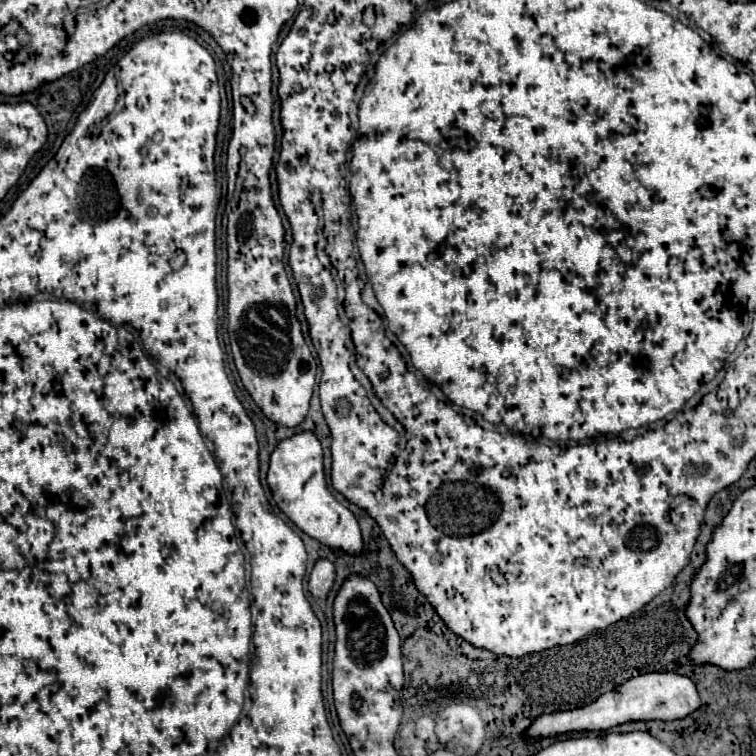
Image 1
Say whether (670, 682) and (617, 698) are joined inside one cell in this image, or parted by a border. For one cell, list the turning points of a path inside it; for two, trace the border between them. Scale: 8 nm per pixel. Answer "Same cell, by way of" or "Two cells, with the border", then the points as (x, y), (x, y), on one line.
Same cell, by way of (668, 684)

